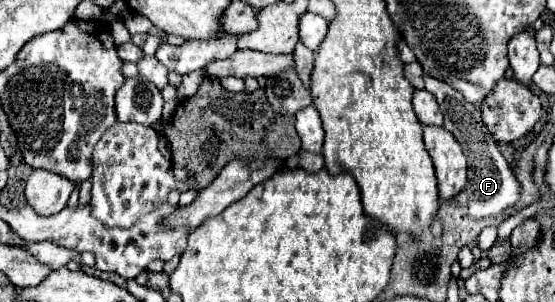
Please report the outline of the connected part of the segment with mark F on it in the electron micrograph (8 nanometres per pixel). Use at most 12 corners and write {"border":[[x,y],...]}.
{"border":[[424,75],[468,157],[468,217],[512,211],[520,183],[480,111]]}

